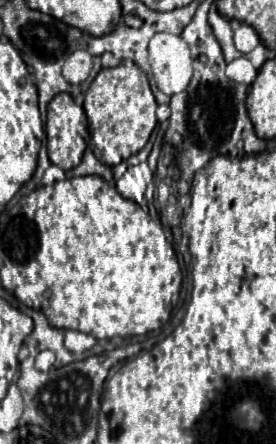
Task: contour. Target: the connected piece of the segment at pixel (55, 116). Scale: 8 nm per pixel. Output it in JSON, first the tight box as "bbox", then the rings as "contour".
{"bbox":[46,94,89,170],"contour":[[[58,94],[48,104],[46,116],[48,156],[62,170],[72,170],[80,164],[89,136],[86,114],[70,94]]]}

